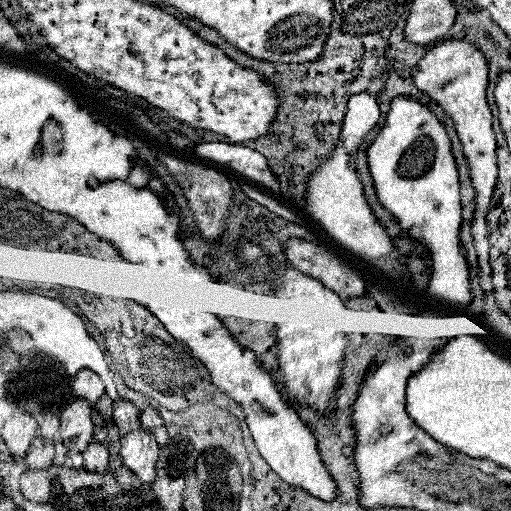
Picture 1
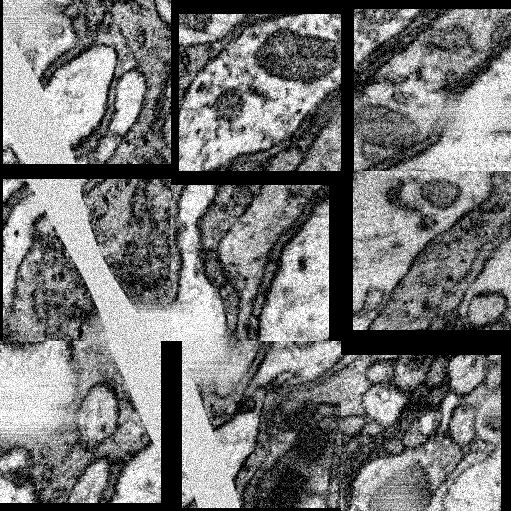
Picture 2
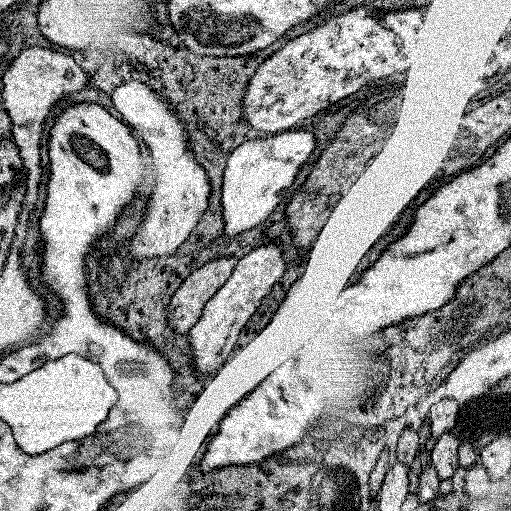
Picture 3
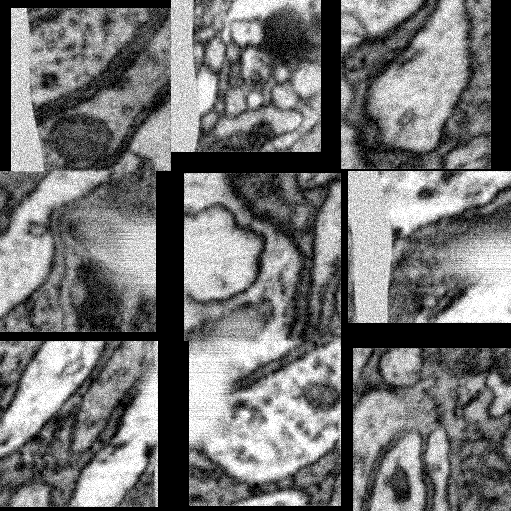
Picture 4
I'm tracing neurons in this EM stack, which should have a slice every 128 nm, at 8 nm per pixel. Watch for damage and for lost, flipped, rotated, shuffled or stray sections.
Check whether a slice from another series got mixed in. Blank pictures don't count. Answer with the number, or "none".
none

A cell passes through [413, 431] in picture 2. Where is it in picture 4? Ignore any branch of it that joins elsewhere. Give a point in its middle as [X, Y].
[234, 99]

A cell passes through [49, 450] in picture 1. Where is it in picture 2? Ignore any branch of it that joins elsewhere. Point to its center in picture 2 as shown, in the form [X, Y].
[460, 423]

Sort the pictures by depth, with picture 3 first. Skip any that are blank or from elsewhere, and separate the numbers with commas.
3, 1, 4, 2

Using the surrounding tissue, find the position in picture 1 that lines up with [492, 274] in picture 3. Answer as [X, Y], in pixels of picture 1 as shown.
[59, 235]

